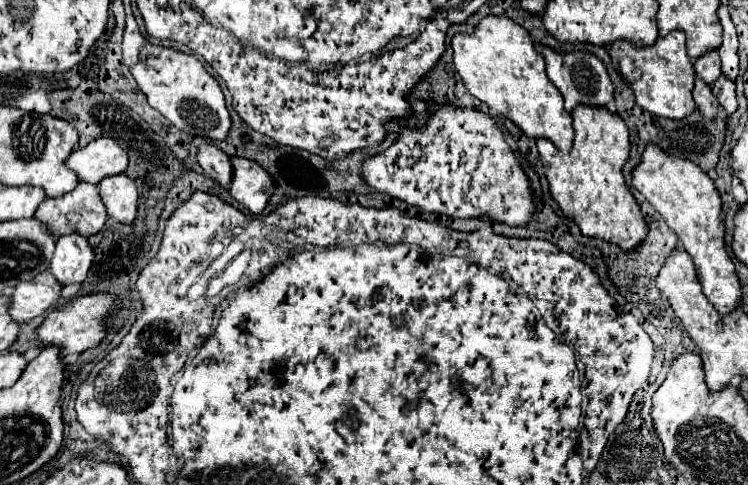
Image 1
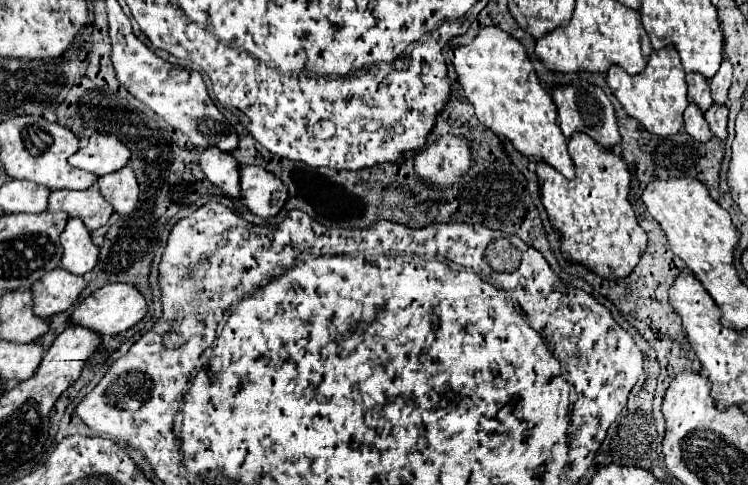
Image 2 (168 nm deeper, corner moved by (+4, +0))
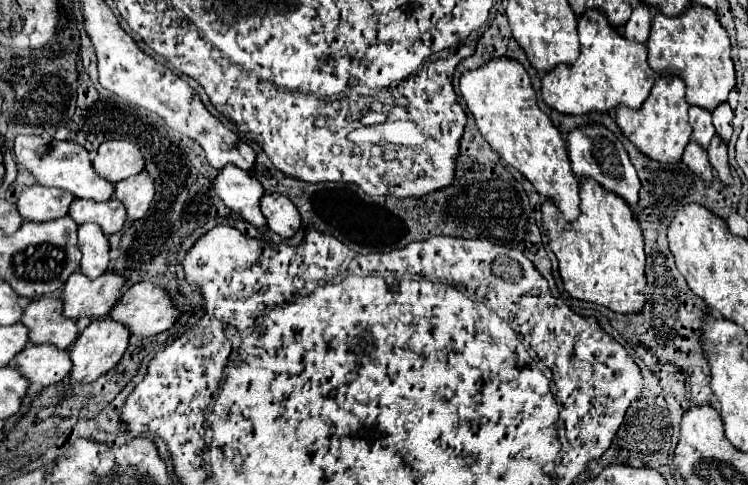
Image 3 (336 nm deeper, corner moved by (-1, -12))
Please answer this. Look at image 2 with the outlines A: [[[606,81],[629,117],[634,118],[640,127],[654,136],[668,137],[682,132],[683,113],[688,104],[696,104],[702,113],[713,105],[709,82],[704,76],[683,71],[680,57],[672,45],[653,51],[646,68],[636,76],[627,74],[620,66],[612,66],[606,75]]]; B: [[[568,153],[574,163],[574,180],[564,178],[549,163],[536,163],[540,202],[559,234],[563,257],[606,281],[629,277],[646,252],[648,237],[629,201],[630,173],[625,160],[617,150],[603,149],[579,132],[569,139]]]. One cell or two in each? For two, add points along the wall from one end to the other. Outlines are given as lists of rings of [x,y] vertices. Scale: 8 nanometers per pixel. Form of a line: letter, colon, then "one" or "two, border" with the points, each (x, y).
A: two, border (686, 73), (686, 98), (689, 103)
B: one

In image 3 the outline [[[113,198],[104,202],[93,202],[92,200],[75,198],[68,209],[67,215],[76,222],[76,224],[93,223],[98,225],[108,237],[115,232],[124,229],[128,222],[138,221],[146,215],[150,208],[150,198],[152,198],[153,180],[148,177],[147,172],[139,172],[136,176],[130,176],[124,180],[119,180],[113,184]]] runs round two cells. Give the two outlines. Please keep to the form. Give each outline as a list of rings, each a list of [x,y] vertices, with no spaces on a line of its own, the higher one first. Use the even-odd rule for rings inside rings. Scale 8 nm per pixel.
[[[146,171],[119,180],[113,186],[113,197],[123,204],[128,222],[138,221],[146,215],[151,205],[150,198],[152,198],[152,186],[154,186],[153,180],[148,177]]]
[[[114,197],[104,202],[75,198],[67,215],[79,225],[84,223],[98,225],[106,237],[124,229],[127,224],[125,208]]]

